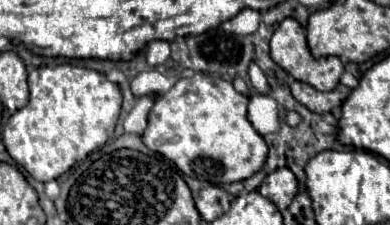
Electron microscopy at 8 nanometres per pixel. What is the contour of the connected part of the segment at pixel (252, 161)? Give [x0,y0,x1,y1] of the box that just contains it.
[143,73,267,185]

